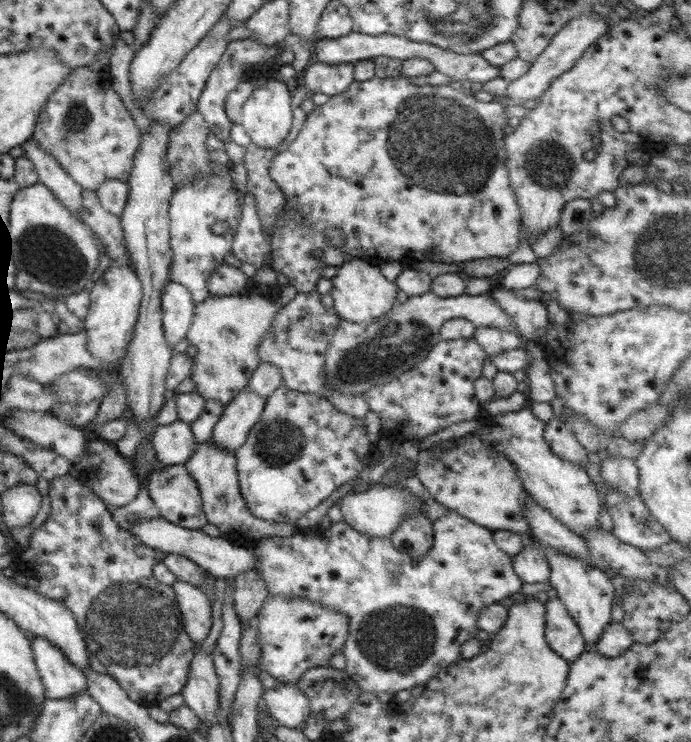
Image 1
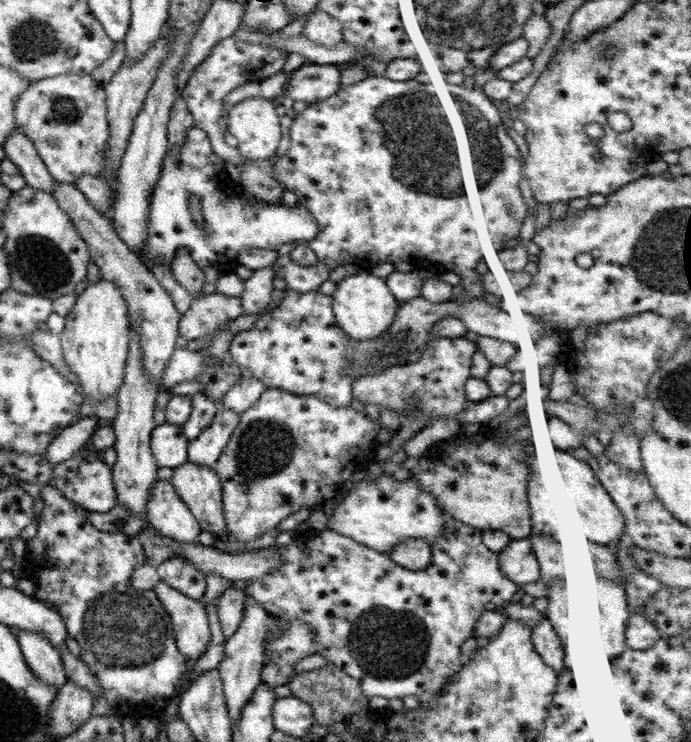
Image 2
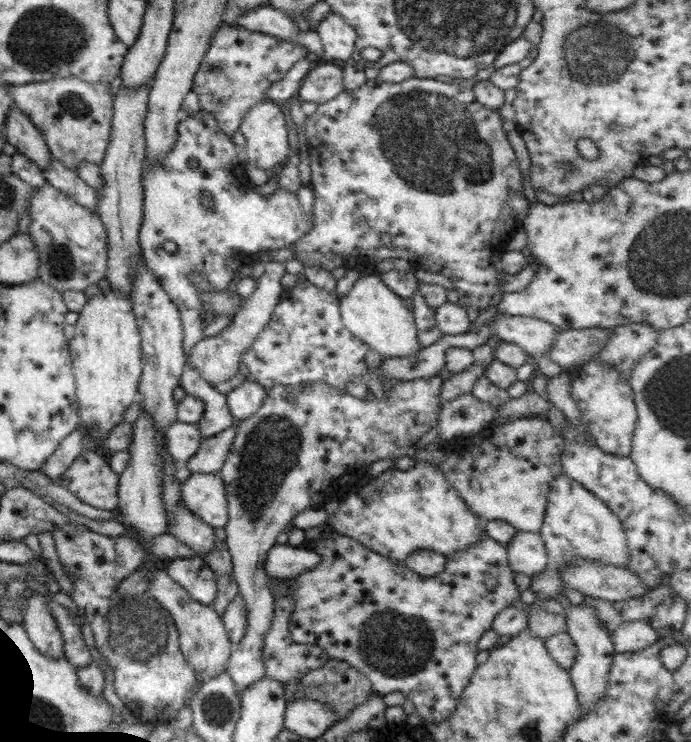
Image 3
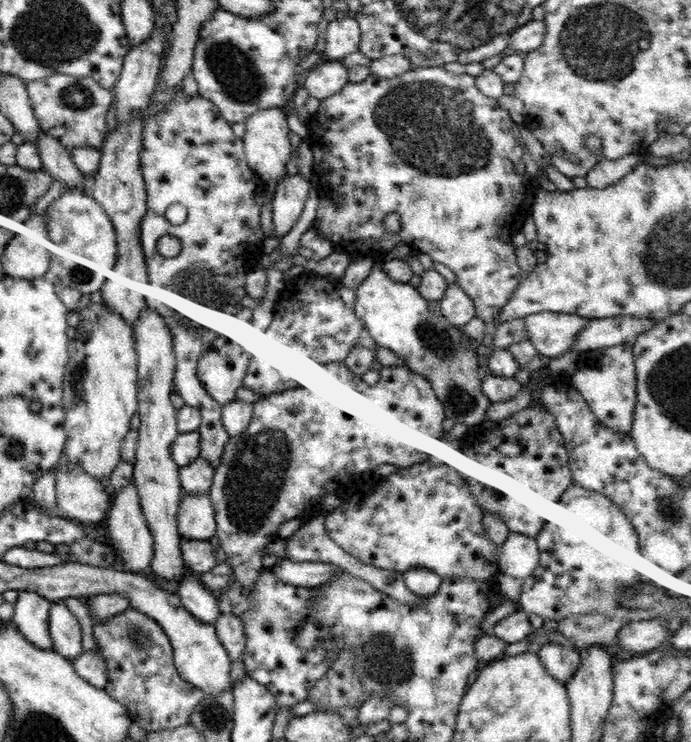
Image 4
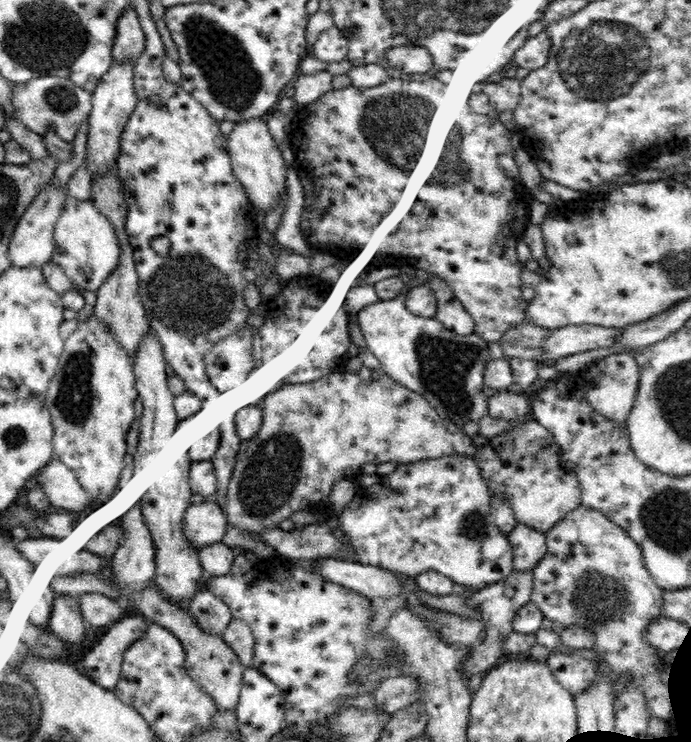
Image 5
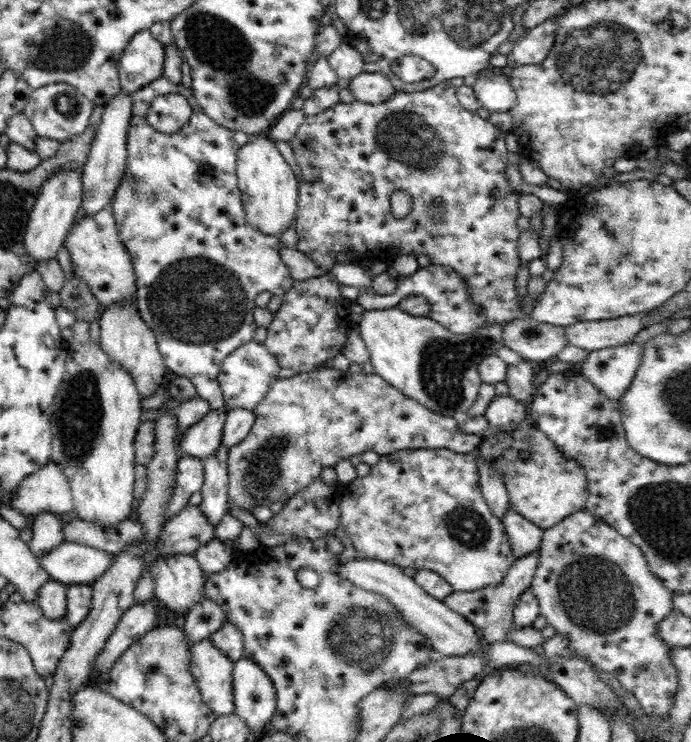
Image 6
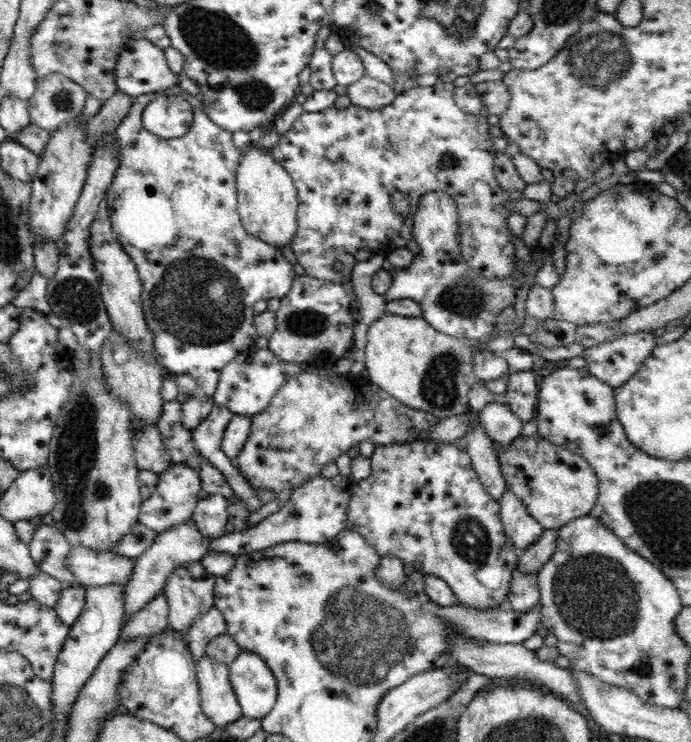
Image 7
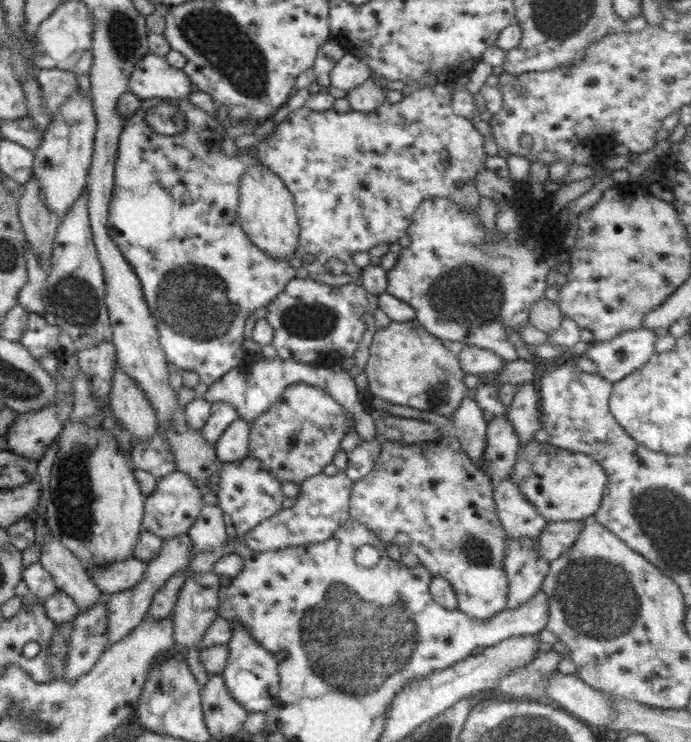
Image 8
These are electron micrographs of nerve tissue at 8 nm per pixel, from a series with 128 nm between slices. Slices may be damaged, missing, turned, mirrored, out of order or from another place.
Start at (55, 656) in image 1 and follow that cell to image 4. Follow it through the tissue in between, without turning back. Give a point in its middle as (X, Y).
(31, 616)

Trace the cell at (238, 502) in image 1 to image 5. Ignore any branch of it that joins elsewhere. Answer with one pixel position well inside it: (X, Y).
(205, 524)

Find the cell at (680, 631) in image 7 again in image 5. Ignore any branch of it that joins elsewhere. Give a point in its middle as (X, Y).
(666, 635)

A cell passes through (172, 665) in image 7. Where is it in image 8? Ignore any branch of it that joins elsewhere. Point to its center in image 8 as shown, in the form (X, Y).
(170, 702)

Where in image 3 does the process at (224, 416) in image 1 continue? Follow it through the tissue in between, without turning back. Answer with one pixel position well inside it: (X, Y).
(210, 458)

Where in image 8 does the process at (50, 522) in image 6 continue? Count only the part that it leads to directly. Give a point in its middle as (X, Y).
(66, 570)

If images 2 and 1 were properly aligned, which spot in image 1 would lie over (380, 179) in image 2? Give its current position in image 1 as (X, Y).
(385, 178)

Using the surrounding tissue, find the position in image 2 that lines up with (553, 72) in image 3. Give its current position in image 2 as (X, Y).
(560, 70)

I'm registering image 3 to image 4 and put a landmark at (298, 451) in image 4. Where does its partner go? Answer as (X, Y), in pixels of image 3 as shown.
(303, 441)

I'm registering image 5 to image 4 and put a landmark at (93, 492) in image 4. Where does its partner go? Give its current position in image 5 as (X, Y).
(91, 481)

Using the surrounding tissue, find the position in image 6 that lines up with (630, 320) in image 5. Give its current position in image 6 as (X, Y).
(625, 316)

